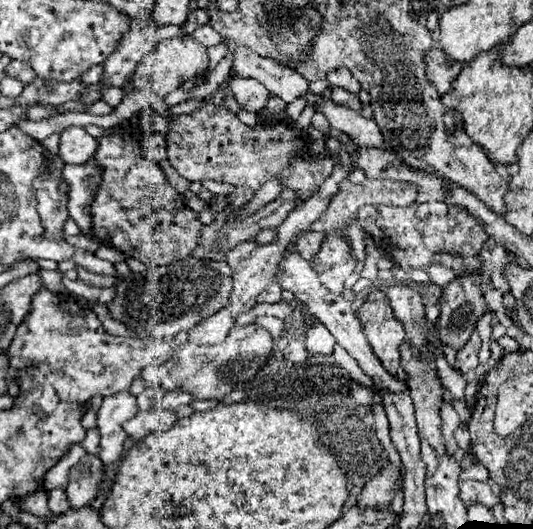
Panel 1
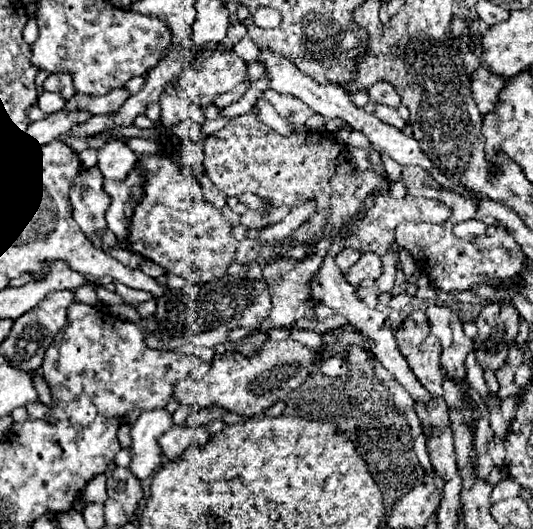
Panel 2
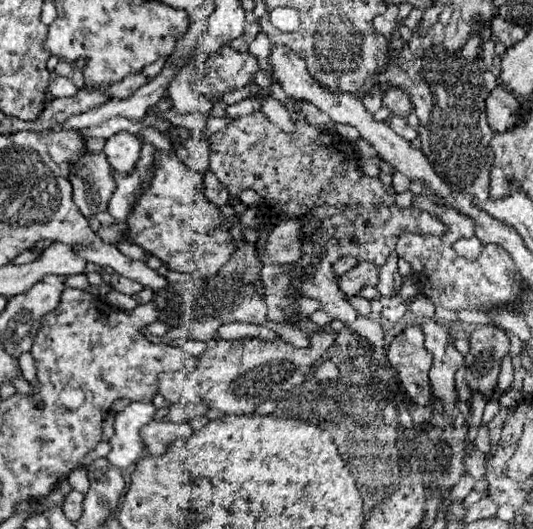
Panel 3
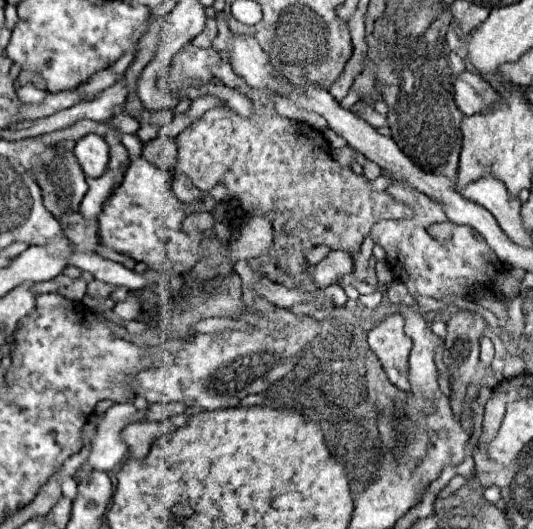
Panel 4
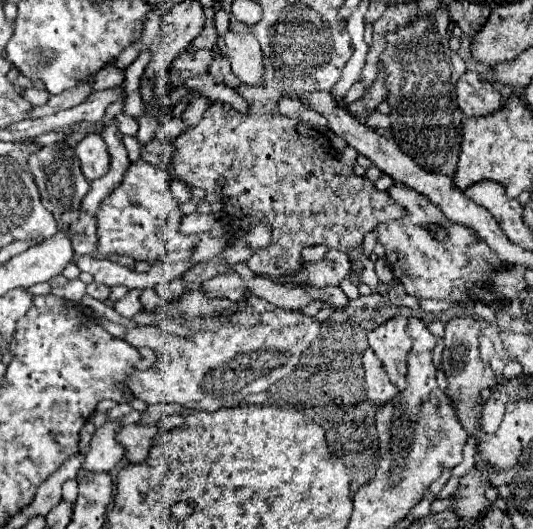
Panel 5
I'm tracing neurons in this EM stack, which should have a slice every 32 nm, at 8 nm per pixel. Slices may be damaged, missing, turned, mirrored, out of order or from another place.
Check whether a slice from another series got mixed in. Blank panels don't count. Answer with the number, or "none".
none

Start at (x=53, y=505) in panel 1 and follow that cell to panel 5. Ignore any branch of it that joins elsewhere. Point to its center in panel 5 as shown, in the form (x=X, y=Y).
(x=57, y=521)

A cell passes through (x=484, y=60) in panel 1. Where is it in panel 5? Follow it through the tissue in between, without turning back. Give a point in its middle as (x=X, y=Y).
(x=513, y=148)

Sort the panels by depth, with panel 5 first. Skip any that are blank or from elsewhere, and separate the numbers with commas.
5, 4, 3, 2, 1

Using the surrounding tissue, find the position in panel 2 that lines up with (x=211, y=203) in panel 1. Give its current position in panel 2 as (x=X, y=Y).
(x=249, y=217)

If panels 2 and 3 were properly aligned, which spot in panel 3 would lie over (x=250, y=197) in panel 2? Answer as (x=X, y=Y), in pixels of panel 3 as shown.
(x=254, y=196)

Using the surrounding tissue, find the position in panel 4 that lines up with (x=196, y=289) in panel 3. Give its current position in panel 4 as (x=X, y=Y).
(x=172, y=286)

